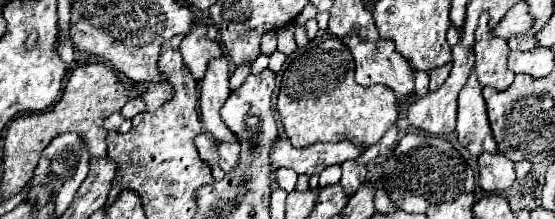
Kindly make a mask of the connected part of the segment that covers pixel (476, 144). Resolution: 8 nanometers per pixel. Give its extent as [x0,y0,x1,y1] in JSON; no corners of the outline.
[456,71,496,157]

